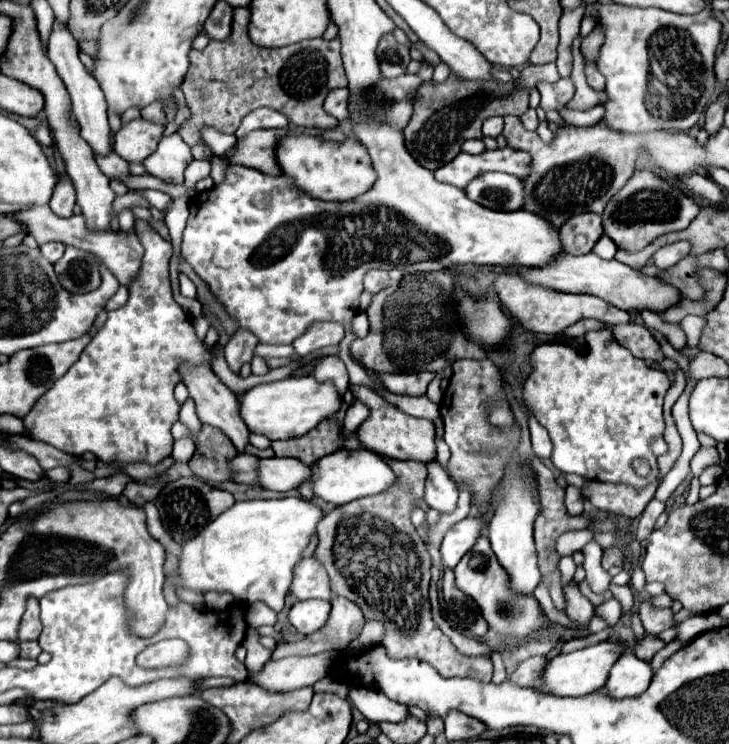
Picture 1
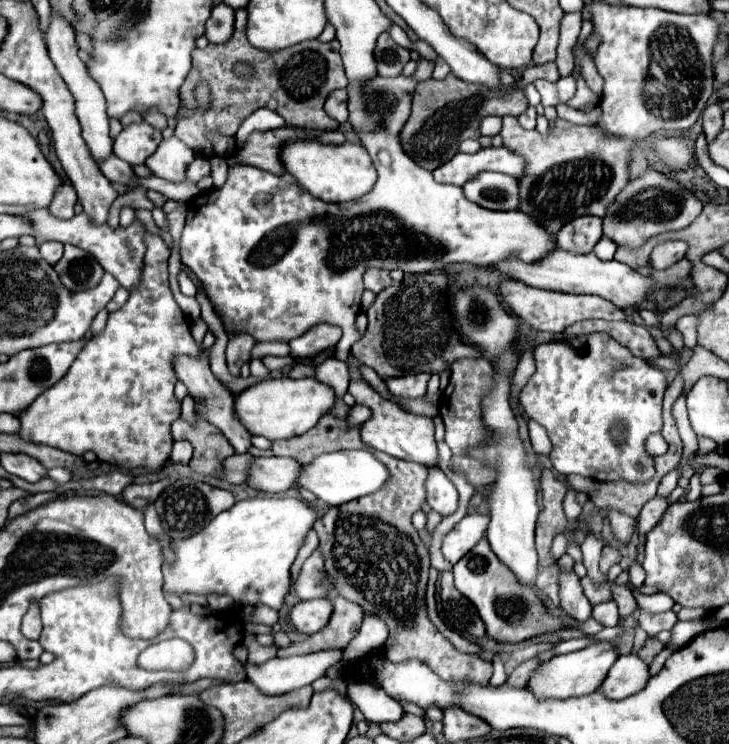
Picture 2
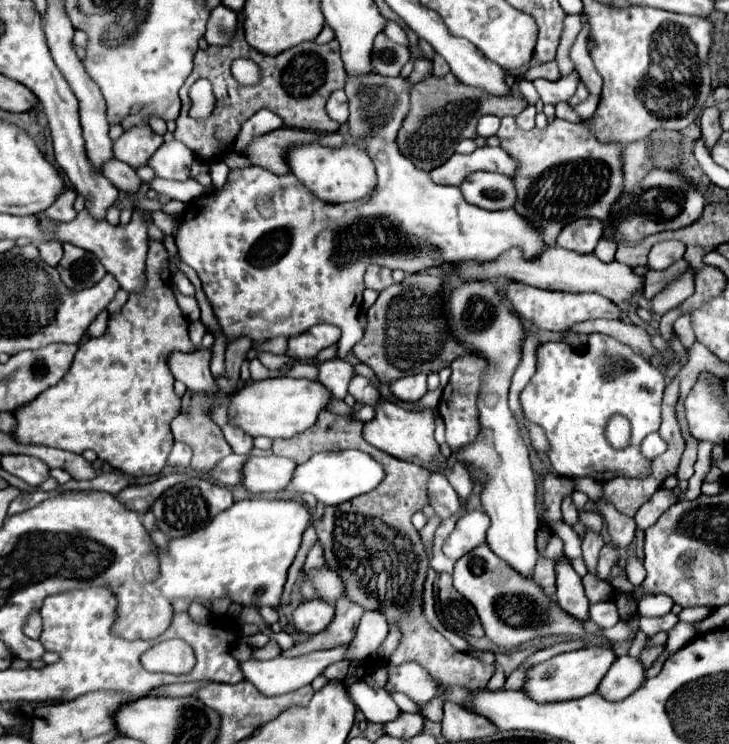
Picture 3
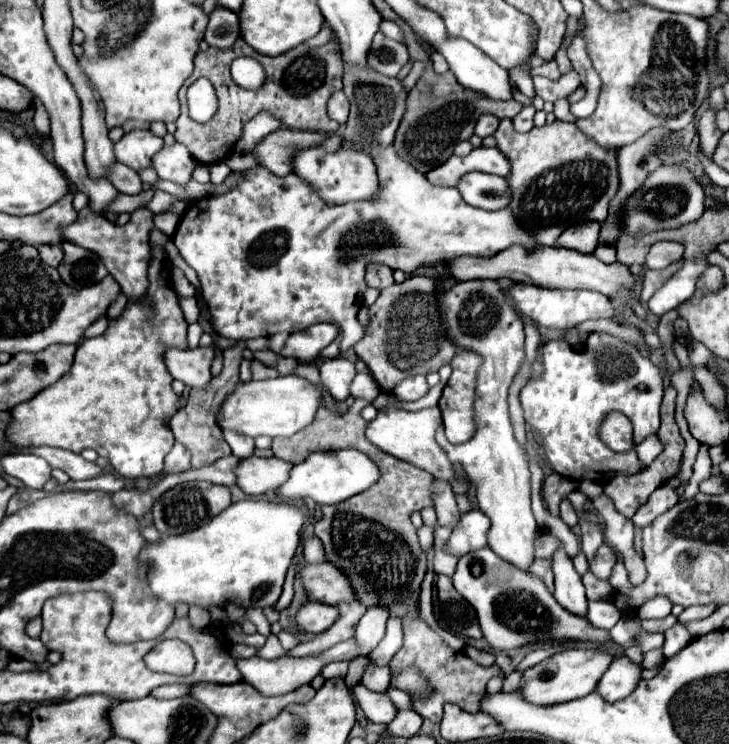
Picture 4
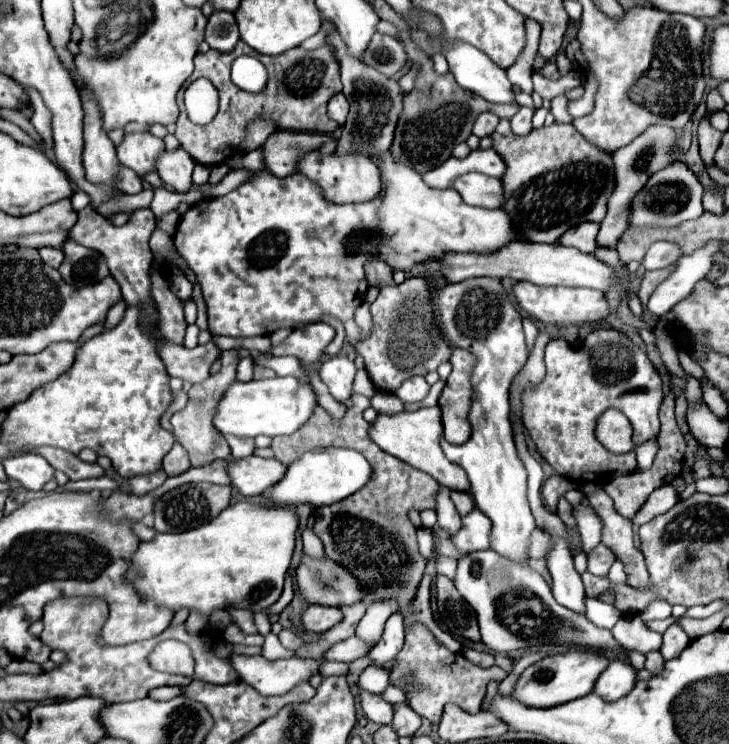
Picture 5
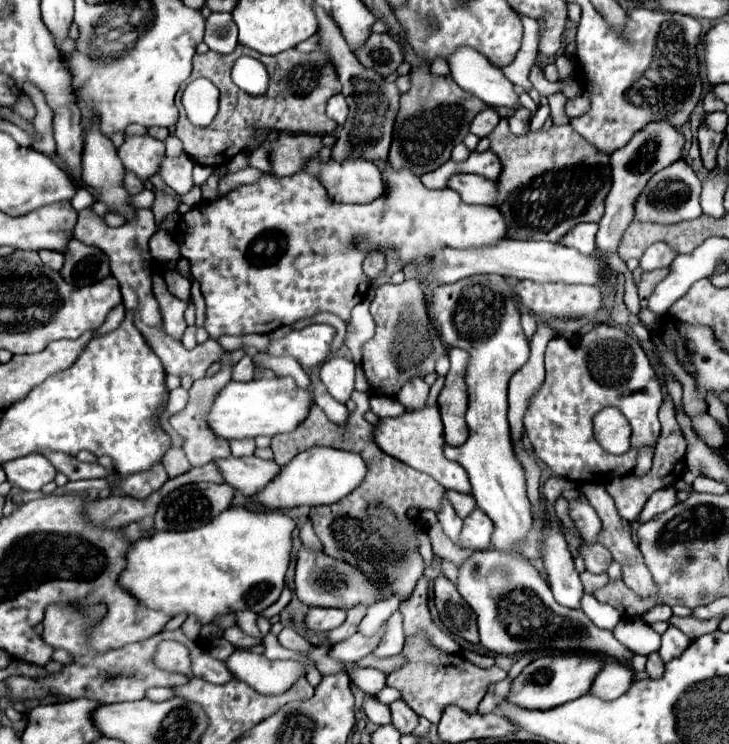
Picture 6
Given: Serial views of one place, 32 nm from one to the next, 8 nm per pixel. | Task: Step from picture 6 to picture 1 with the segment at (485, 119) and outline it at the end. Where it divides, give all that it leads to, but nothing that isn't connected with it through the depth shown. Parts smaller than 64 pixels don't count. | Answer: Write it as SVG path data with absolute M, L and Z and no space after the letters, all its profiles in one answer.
M488 118L482 124L482 134L496 138L502 132L502 126L504 126L504 120L502 118Z

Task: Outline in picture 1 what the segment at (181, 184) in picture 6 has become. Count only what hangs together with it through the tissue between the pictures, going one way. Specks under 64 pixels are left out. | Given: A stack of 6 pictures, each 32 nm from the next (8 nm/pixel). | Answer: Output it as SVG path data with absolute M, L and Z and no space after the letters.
M164 136L152 156L144 160L144 166L148 174L162 178L172 184L182 184L184 182L184 170L192 162L192 152L190 146L182 142L180 136Z

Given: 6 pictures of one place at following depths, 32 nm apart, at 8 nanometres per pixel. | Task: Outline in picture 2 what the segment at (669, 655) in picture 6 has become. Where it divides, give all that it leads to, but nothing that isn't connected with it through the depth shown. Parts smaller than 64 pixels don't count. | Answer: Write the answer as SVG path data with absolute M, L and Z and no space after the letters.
M706 618L704 620L692 620L692 622L678 622L674 628L672 628L672 638L670 638L670 644L668 646L674 646L674 648L682 648L686 646L696 634L704 632L706 630Z

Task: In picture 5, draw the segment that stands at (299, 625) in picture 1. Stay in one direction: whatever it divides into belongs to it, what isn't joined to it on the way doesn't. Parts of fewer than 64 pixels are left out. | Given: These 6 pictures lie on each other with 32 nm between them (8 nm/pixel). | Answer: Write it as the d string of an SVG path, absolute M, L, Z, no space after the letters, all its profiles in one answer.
M310 604L308 610L302 614L302 624L304 624L306 630L326 632L326 630L334 628L336 624L340 624L340 618L342 618L342 616L344 616L344 614L340 612L340 608Z

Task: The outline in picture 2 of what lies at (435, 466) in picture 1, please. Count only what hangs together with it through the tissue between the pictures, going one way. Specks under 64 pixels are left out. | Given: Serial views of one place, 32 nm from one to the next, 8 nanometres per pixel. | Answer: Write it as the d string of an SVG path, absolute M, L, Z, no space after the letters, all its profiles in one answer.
M430 468L428 470L426 502L440 516L450 516L458 508L458 492L440 468Z

